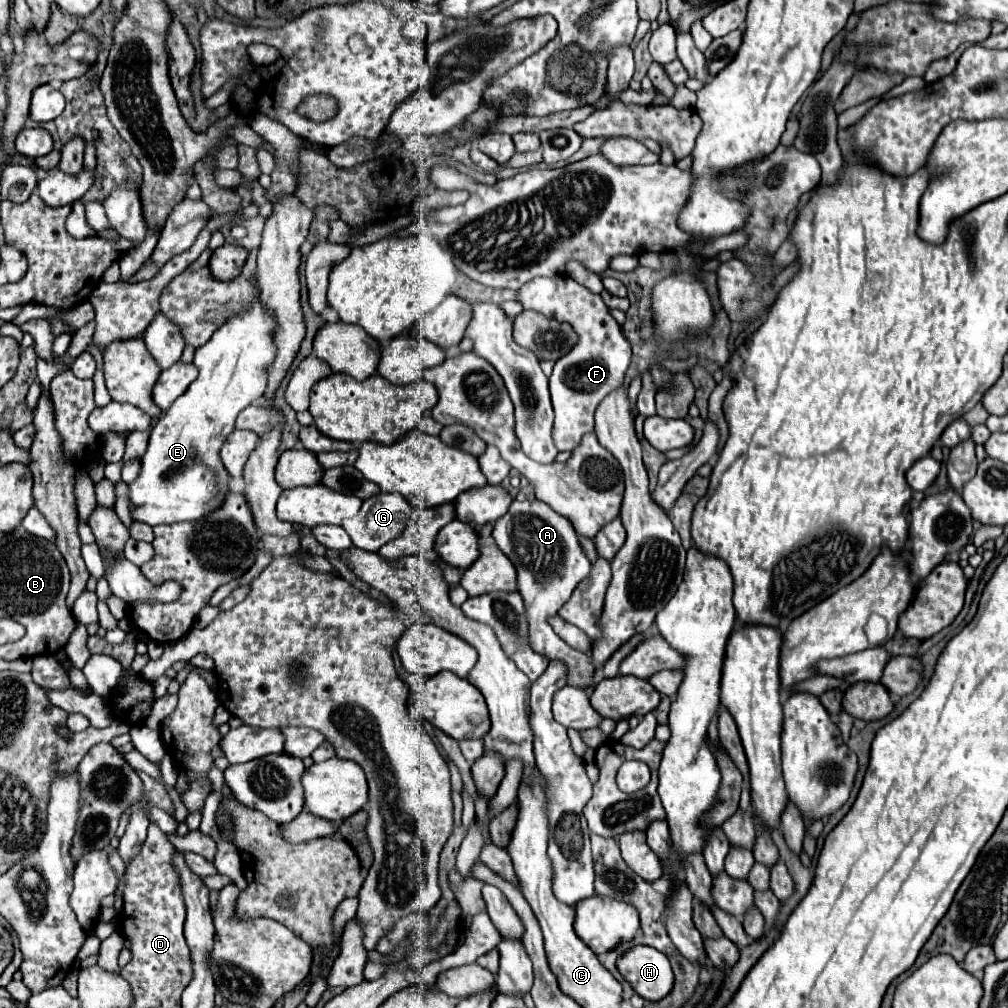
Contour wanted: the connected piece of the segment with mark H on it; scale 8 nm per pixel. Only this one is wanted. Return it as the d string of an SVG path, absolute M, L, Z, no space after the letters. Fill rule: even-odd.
M632 947L616 961L616 967L630 987L646 1001L660 1001L672 991L674 975L670 961L652 947Z

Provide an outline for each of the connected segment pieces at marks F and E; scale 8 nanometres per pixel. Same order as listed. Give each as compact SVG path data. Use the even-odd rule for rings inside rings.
M568 275L532 279L520 287L516 301L524 309L532 309L550 319L570 323L578 335L572 351L556 361L550 375L550 395L554 405L552 439L558 451L572 451L580 445L580 439L586 433L594 431L594 414L600 401L610 391L618 389L624 381L626 369L632 361L630 343L622 335L616 319L608 313L602 297L576 283Z
M256 299L244 313L232 317L230 321L220 327L212 339L196 349L194 365L198 367L196 381L188 387L188 391L172 403L172 407L164 413L164 417L154 427L148 449L140 459L140 473L136 481L128 483L128 499L130 499L130 513L132 519L138 523L146 523L150 527L160 523L178 523L178 521L196 521L208 515L212 509L224 501L228 493L228 473L220 461L220 447L224 439L234 431L234 421L242 409L260 399L264 393L266 379L264 369L270 365L274 357L274 341L272 341L274 317L272 313L264 311L260 299Z

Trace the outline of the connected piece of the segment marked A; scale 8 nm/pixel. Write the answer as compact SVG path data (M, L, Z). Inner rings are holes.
M512 501L508 513L494 523L492 537L516 567L516 585L526 607L530 647L550 661L562 661L566 665L566 685L590 693L594 689L592 657L566 645L548 623L570 599L576 585L590 573L590 561L580 549L572 523L542 501Z

